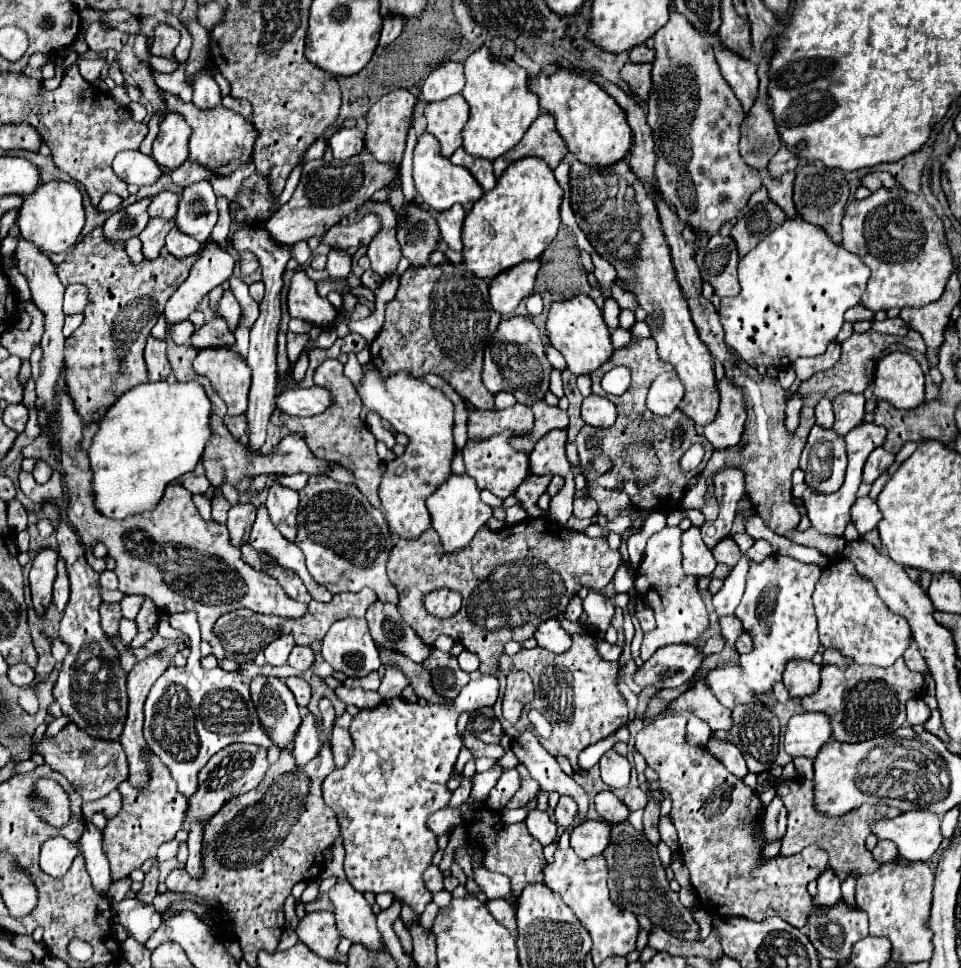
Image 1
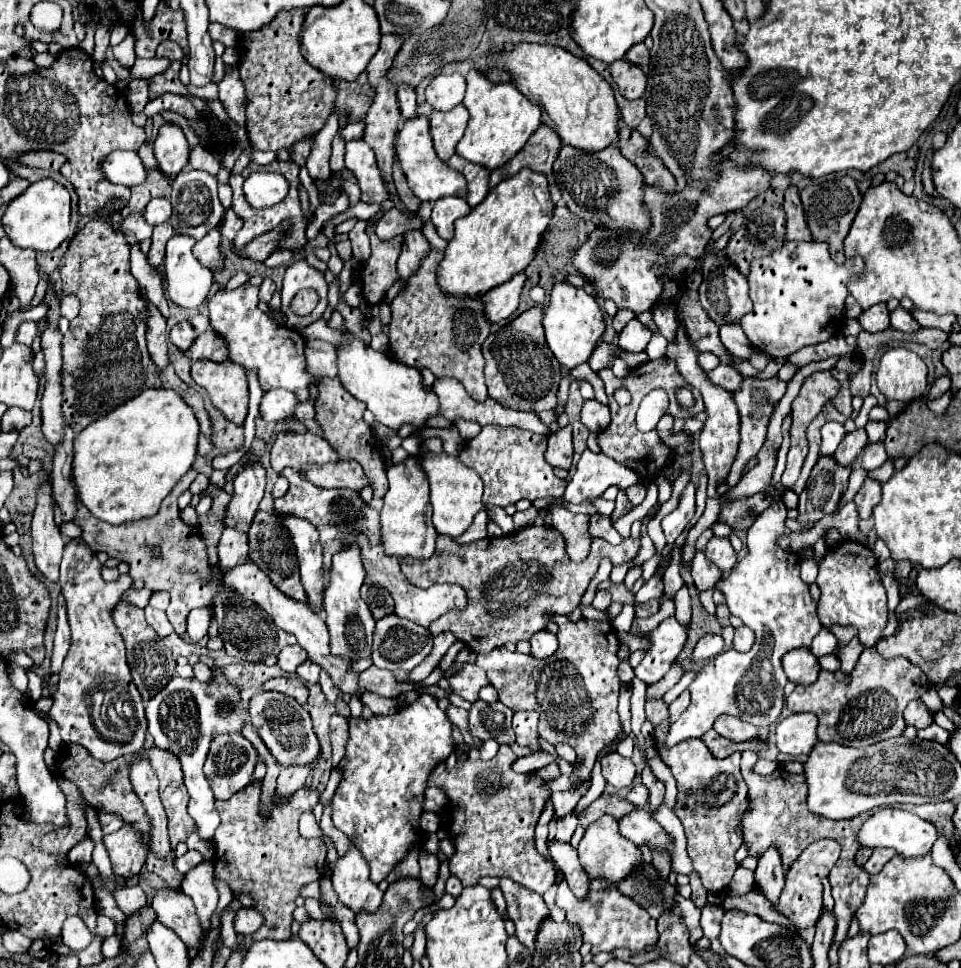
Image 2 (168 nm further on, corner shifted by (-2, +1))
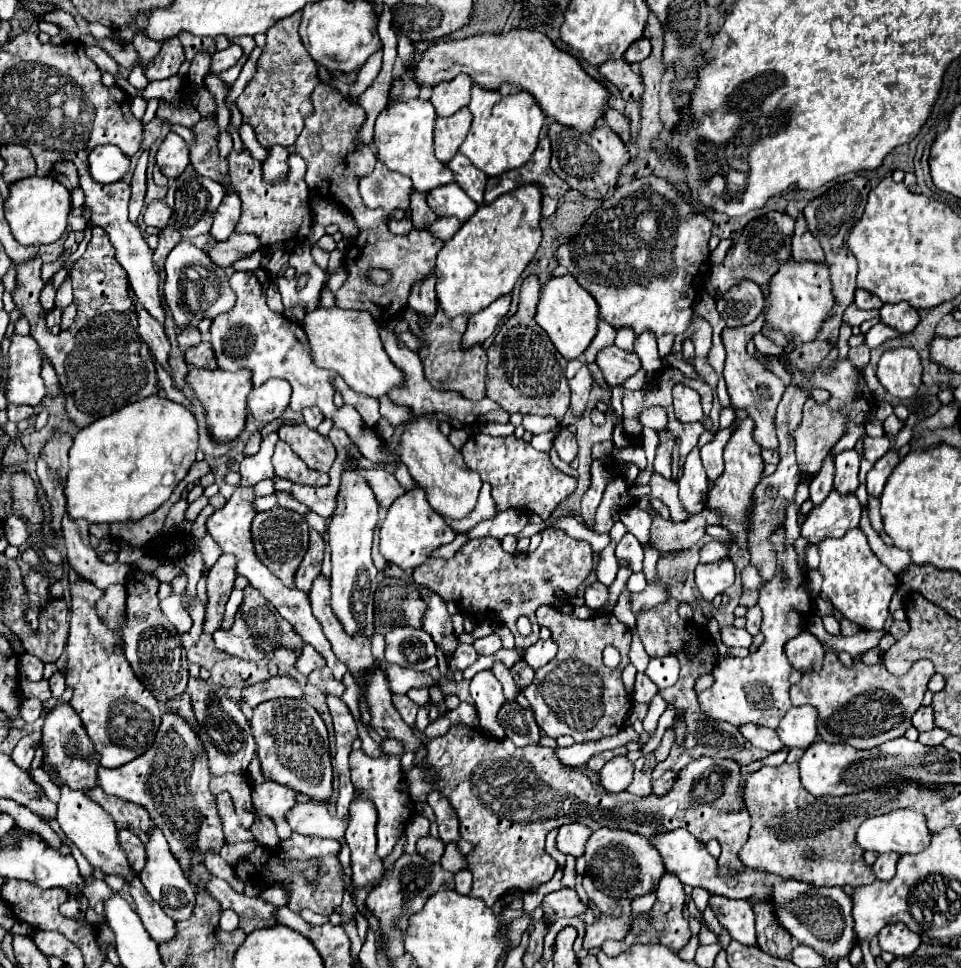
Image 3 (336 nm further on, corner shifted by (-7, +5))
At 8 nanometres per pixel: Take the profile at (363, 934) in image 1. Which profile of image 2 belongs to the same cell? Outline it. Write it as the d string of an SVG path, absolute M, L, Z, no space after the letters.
M351 845L349 851L339 857L331 881L339 899L355 913L359 913L359 909L379 909L383 891L369 879L369 865L355 845Z

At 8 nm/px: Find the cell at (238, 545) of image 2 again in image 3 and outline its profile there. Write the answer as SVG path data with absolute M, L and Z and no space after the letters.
M222 553L216 565L208 571L208 605L206 605L206 623L204 633L214 633L220 629L224 605L232 593L236 579L236 557Z

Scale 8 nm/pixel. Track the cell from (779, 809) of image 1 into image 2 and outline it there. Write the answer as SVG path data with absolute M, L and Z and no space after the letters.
M769 849L759 859L759 865L755 871L755 887L759 887L763 891L763 895L767 897L767 901L775 909L779 903L779 895L783 891L783 885L785 885L785 869L779 861L779 853L775 849Z

